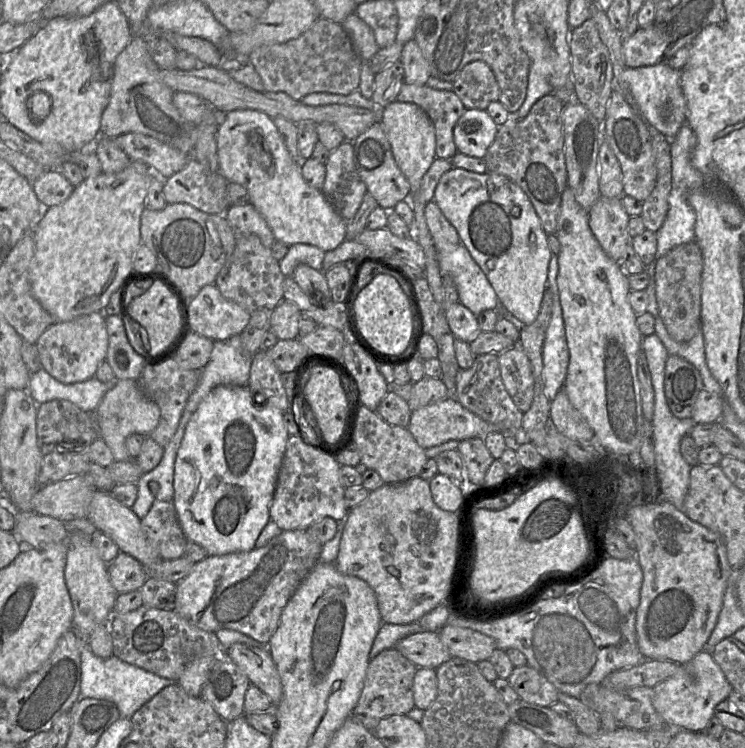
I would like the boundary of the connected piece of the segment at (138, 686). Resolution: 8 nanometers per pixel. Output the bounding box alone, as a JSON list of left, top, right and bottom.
[80,640,175,719]

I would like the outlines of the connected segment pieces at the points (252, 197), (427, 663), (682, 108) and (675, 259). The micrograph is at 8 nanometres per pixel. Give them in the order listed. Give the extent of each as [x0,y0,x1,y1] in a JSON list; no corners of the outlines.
[[216,109,347,252],[395,631,452,668],[623,63,687,139],[654,241,703,342]]

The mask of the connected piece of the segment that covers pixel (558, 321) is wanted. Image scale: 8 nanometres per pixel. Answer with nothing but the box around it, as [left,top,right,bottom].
[542,254,570,401]

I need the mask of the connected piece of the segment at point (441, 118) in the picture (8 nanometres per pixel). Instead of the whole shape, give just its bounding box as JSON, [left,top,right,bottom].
[396,82,466,160]

